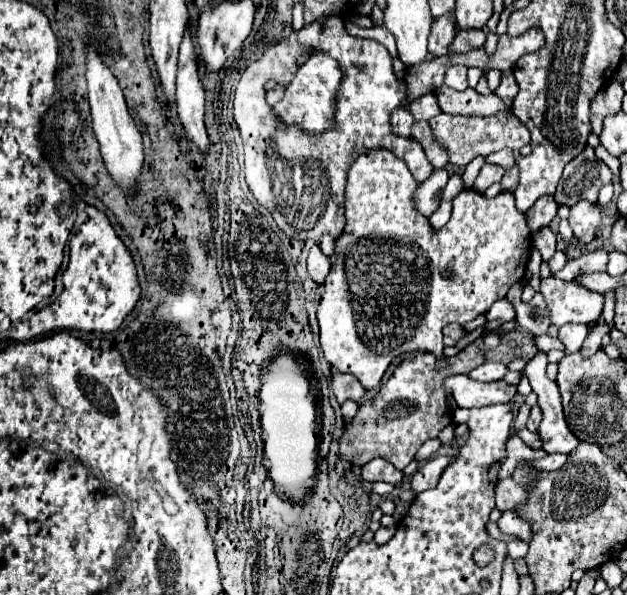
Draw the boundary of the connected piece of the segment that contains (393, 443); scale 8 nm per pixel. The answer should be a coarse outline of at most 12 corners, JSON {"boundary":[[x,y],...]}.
{"boundary":[[470,343],[448,369],[408,355],[346,425],[340,453],[404,469],[452,423],[444,379],[470,373]]}

